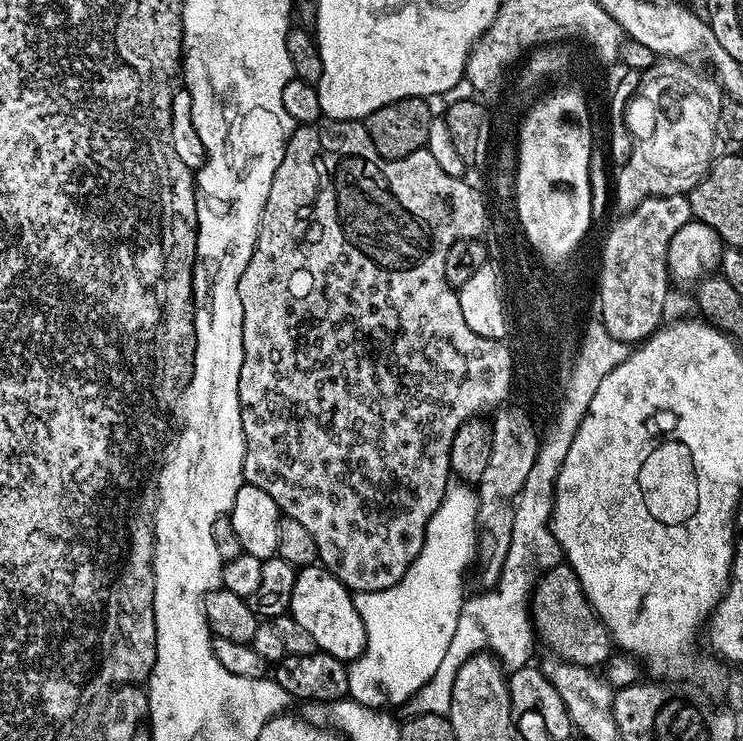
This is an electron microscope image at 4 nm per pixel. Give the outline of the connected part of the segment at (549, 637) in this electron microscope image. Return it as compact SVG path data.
M561 562L553 568L543 569L539 573L530 595L530 617L539 643L541 640L552 651L549 653L555 654L559 659L569 660L572 664L596 670L608 661L609 656L613 655L612 635L608 633L608 627L600 621L600 615L596 613L586 598L582 590L582 582L578 582L578 574L574 574L574 570L567 562Z

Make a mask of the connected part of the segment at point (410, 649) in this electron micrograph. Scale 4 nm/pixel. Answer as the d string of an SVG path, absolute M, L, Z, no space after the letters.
M438 508L427 523L426 538L423 540L423 549L419 551L418 558L411 563L410 569L394 586L387 587L386 590L362 591L352 595L354 608L358 612L358 616L362 618L362 624L366 627L366 642L363 653L356 660L349 661L347 665L347 695L354 701L358 701L360 705L367 708L377 710L388 710L395 708L398 704L409 703L418 690L422 688L434 676L439 665L442 663L443 655L446 654L450 641L454 638L454 633L458 626L458 615L461 613L461 607L466 599L466 591L464 592L464 580L468 572L468 568L475 563L477 559L479 529L478 529L478 511L475 508Z

